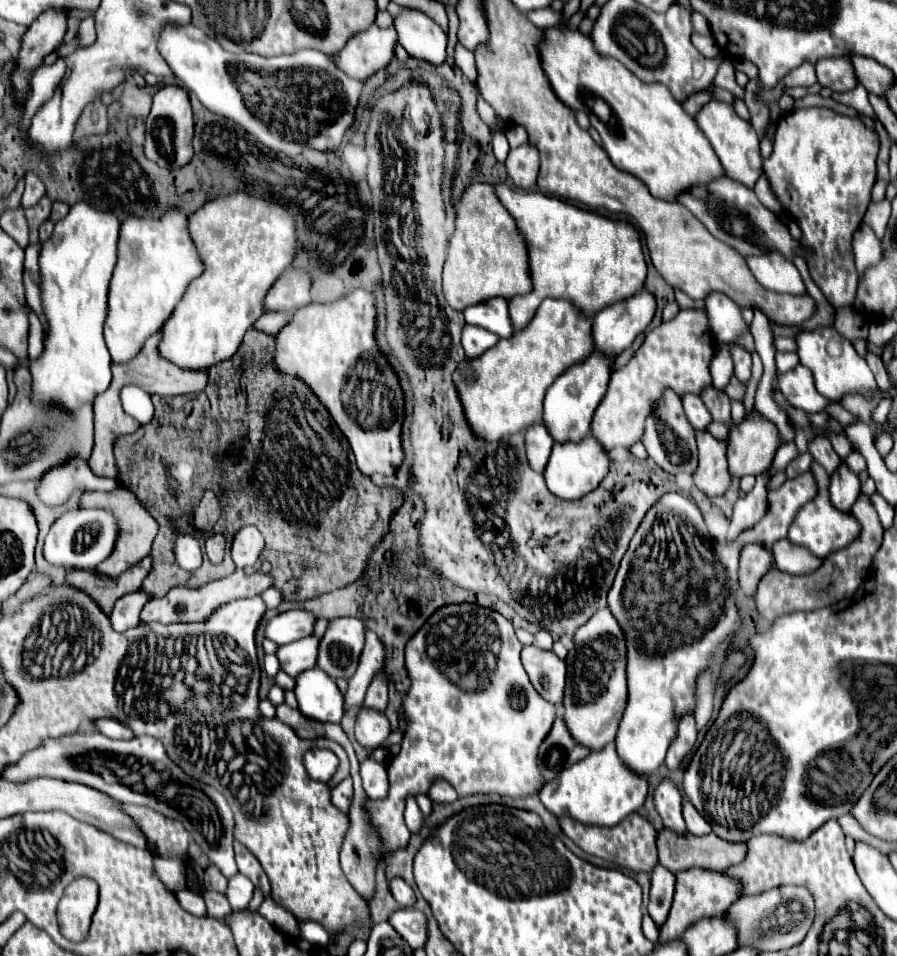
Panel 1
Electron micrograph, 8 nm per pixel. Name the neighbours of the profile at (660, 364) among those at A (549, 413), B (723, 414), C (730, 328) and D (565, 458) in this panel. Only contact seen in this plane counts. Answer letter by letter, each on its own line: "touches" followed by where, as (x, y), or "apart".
A: touches (599, 402)
B: touches (703, 389)
C: touches (709, 327)
D: touches (598, 442)

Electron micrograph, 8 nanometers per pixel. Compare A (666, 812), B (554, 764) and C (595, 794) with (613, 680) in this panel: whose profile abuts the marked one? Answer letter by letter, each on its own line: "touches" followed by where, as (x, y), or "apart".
A: apart
B: touches (571, 734)
C: touches (603, 748)

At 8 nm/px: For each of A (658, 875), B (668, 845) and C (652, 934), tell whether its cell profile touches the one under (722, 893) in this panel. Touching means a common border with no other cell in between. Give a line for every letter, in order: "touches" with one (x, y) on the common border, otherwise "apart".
A: touches (671, 902)
B: touches (700, 867)
C: touches (658, 934)

